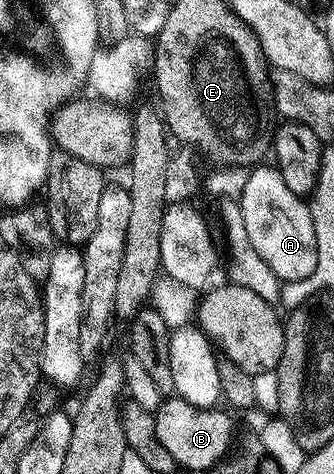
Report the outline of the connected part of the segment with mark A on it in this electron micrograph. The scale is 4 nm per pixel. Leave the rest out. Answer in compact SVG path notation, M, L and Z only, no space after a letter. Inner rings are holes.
M249 184L244 186L243 193L239 192L237 197L253 249L268 263L273 274L283 282L309 278L317 266L317 238L308 201L302 197L292 197L291 210L271 212L270 196L253 190Z

